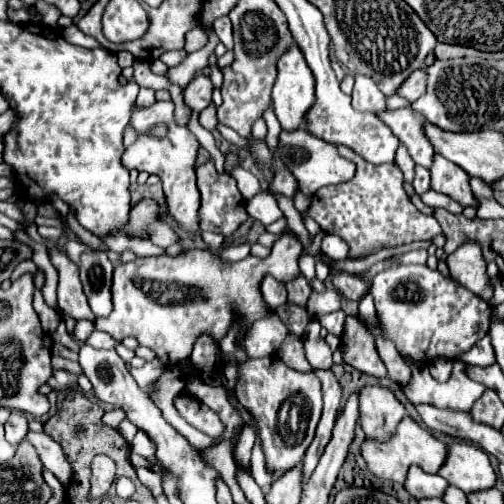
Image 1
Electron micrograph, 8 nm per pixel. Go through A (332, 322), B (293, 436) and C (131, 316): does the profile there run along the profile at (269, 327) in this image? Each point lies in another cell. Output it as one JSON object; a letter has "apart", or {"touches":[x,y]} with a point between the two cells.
{"A":"apart","B":{"touches":[263,358]},"C":{"touches":[252,324]}}

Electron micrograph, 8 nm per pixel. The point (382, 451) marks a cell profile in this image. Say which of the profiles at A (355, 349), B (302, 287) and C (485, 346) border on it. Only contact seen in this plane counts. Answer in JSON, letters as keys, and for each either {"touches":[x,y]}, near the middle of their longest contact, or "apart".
{"A":"apart","B":"apart","C":"apart"}

